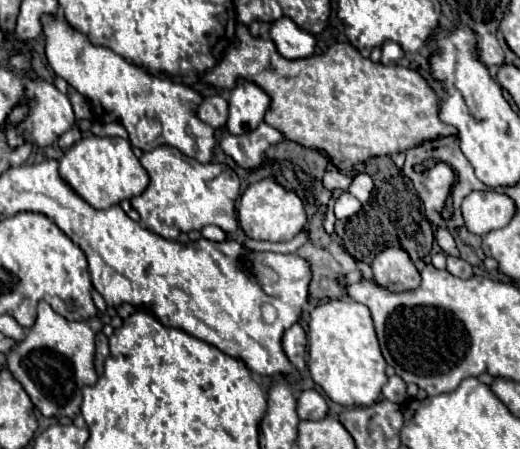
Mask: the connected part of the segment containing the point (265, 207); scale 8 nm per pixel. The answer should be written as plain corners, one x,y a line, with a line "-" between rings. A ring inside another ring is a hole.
266,176
264,180
250,184
238,204
238,220
244,234
252,240
270,240
270,242
286,242
292,240
306,224
304,204
296,192
284,188
274,180
274,176

